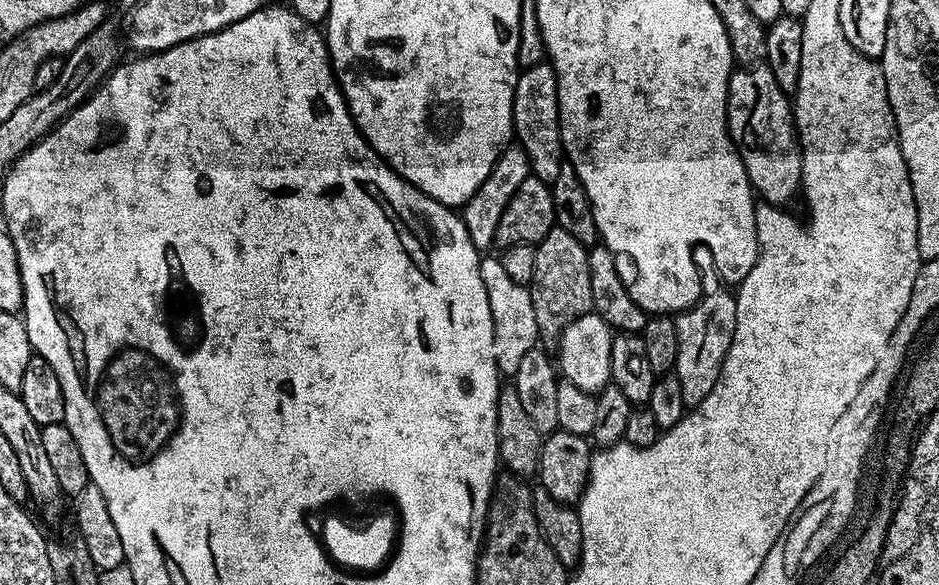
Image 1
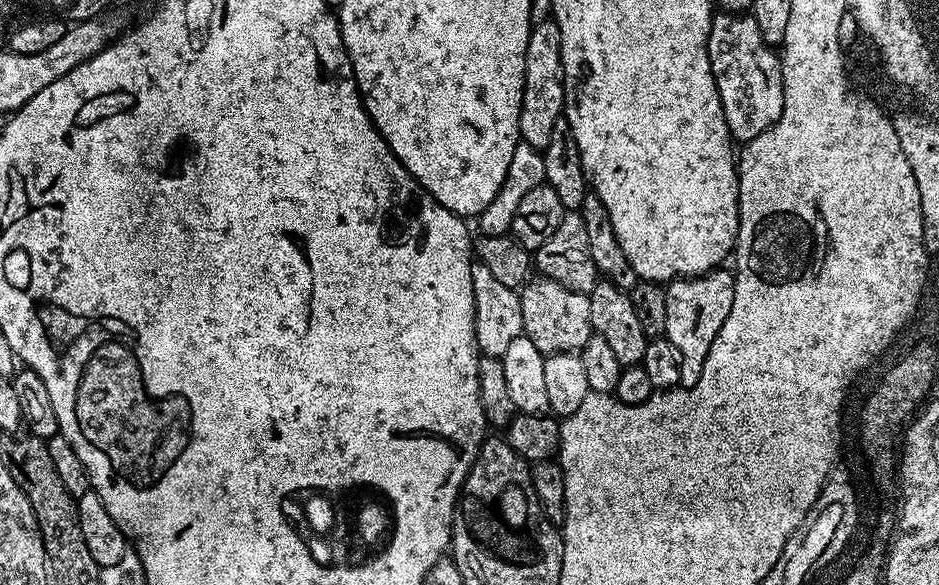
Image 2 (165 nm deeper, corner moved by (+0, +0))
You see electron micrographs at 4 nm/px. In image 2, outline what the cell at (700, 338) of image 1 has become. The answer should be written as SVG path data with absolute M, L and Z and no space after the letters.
M727 267L713 268L710 272L704 272L701 276L686 276L671 281L665 287L666 294L666 330L664 336L672 343L671 351L682 358L682 378L680 387L692 387L698 382L702 374L703 363L710 359L714 338L718 338L718 330L722 330L722 322L730 315L730 306L734 306L734 286L737 277L727 272Z

